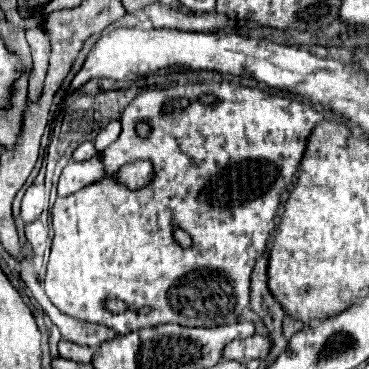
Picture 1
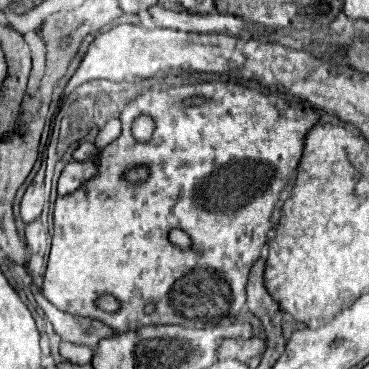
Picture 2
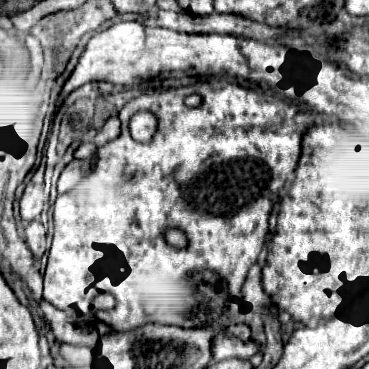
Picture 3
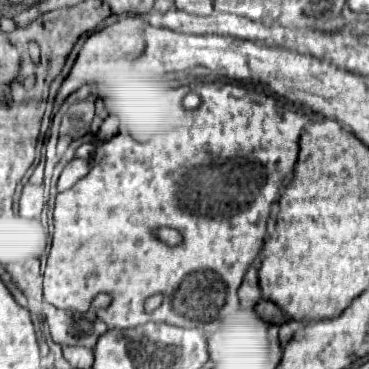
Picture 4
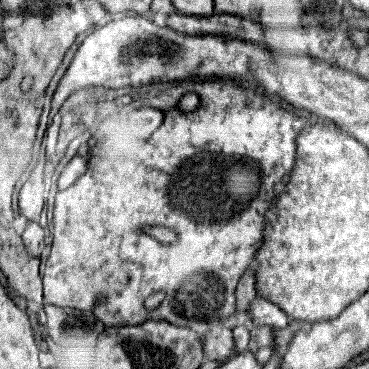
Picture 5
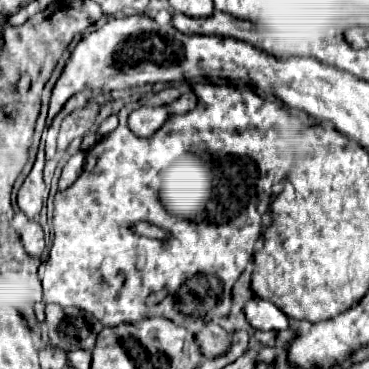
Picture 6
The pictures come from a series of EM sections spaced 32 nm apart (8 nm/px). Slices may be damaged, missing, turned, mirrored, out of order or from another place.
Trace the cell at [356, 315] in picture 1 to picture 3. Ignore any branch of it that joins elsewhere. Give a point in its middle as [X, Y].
[314, 355]

